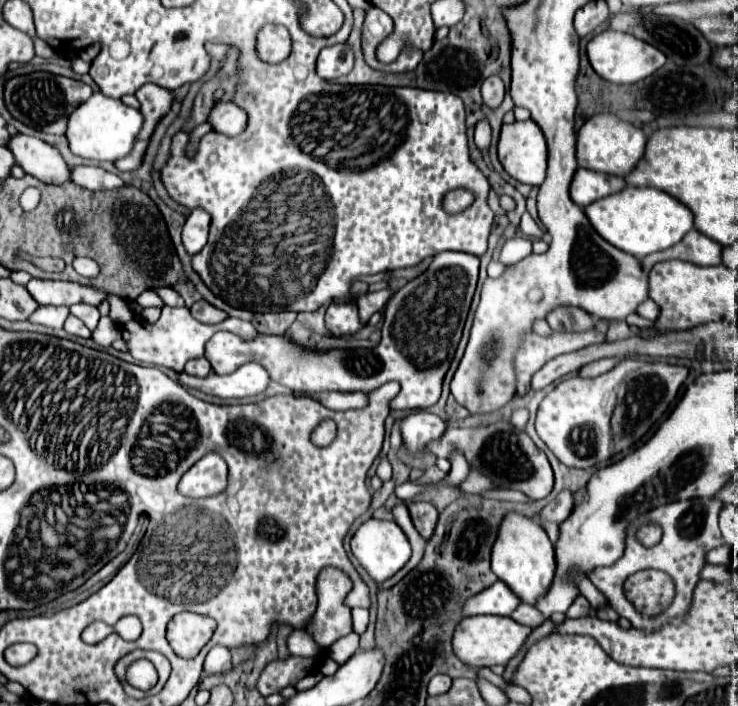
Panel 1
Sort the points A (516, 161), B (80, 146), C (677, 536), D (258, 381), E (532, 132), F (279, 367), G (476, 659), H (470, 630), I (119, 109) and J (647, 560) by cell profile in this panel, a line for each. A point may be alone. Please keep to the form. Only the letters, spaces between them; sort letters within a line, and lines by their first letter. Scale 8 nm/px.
A E
B I
C J
D
F
G H

